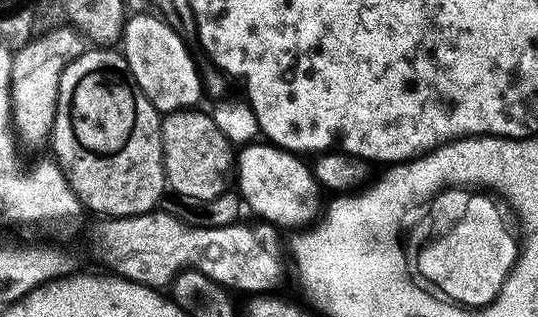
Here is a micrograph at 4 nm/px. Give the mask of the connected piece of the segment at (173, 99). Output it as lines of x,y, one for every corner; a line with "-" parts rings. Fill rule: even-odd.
129,16
124,22
122,52
136,86
157,107
199,106
202,98
201,70
196,70
196,61
191,51
184,46
183,39
167,25
169,22
156,17

